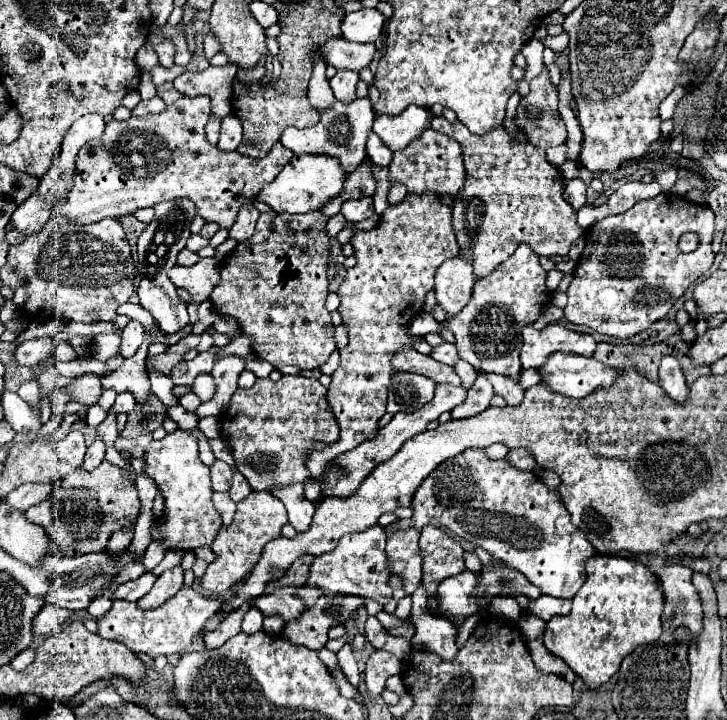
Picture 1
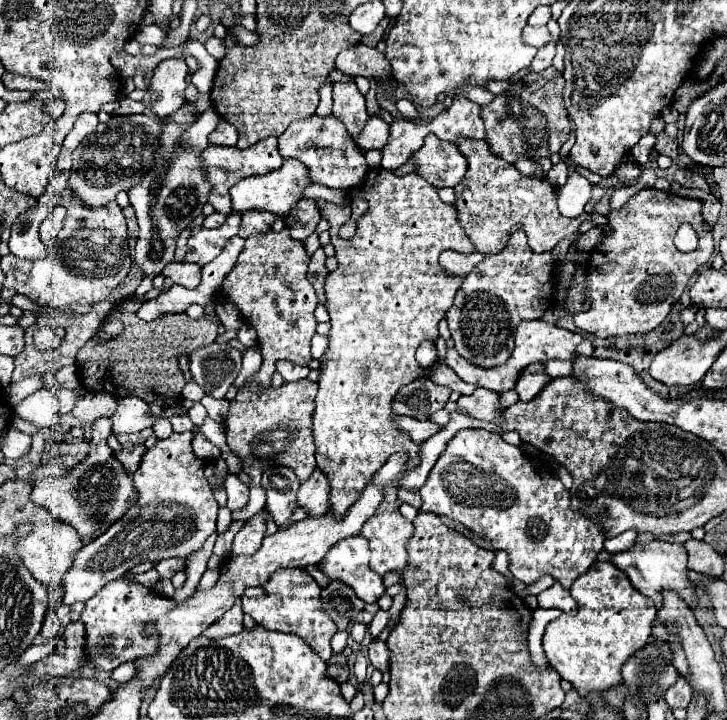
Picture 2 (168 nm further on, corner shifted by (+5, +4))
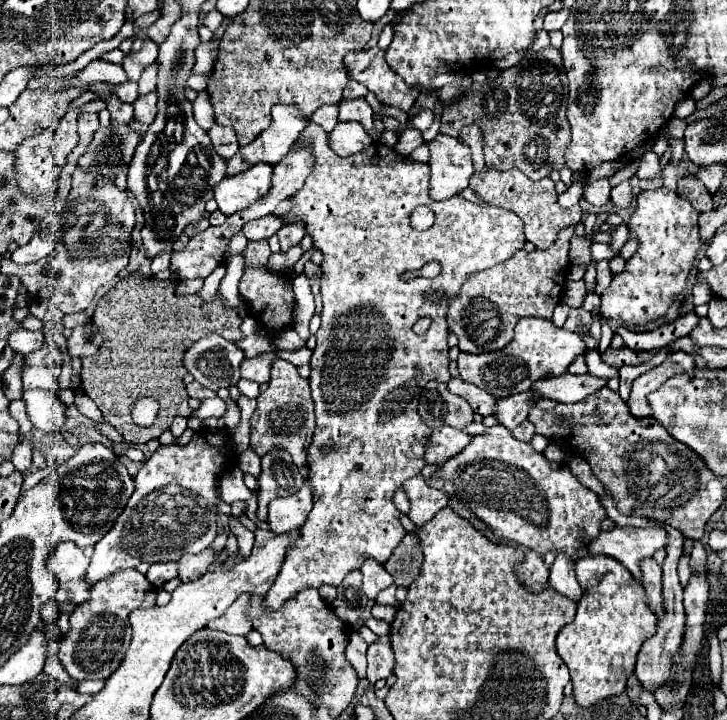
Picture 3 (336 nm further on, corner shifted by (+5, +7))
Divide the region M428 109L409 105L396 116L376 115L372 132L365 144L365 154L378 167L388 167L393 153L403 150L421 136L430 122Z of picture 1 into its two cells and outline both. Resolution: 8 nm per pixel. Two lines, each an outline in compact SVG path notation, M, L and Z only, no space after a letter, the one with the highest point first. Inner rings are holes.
M409 105L396 116L376 115L372 132L376 132L381 142L389 150L403 150L414 138L421 136L430 122L428 109Z
M370 132L370 136L365 144L365 154L369 161L372 161L378 167L388 167L392 161L393 151L381 142L381 138L376 132Z

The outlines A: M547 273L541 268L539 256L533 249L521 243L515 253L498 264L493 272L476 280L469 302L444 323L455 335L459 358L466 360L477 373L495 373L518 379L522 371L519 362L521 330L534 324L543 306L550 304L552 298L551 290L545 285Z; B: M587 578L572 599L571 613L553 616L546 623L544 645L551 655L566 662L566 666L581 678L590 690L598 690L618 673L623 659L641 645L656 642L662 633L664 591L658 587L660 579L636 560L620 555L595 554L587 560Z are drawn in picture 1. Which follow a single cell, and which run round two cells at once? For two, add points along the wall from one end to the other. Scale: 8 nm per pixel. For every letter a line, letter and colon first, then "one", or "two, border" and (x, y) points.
A: one
B: one

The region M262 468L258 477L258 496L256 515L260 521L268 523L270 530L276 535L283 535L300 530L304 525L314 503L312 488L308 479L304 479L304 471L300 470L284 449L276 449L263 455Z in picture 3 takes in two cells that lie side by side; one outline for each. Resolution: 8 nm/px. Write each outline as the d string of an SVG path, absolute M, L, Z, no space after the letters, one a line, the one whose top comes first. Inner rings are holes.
M276 449L263 455L261 458L262 468L260 476L258 477L258 496L256 515L260 521L266 522L268 519L268 506L273 499L279 499L279 497L289 497L297 493L304 483L304 471L300 470L292 460L291 455L284 449Z
M304 479L303 487L294 495L273 499L268 506L267 523L270 530L276 535L283 535L295 530L300 530L304 525L312 506L314 496L308 479Z

